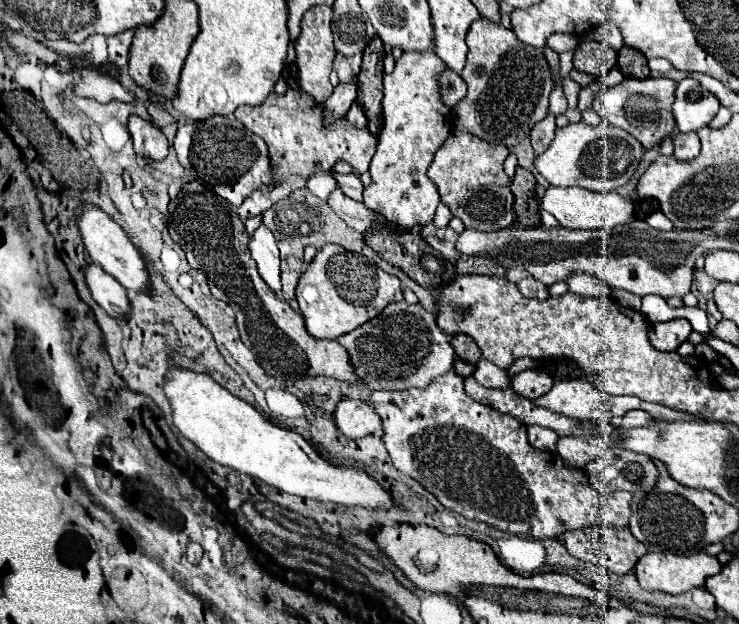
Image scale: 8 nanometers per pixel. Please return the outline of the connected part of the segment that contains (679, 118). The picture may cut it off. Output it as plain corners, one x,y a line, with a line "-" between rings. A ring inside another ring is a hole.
686,77
676,85
676,99
672,103
672,113
676,119
676,127
682,133
698,131
706,127
716,111
720,107
720,101
704,91
698,81

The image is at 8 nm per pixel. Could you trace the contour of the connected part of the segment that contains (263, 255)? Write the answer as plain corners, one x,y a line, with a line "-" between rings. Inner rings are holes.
258,227
256,233
250,237
248,247
250,247
252,259
258,263
260,277
280,299
284,299
282,281
280,281
280,255
278,255
278,247
272,231
268,231
268,227

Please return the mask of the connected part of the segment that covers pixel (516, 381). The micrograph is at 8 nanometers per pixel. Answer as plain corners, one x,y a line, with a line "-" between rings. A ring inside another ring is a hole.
522,371
512,377
512,389
526,397
526,399
536,399
544,393
548,393
554,385
554,379
546,371

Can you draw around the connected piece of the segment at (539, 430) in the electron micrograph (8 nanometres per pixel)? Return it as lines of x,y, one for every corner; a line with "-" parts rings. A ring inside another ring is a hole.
528,425
528,441
532,443
532,447
540,451
554,451
558,443
558,435
548,427

